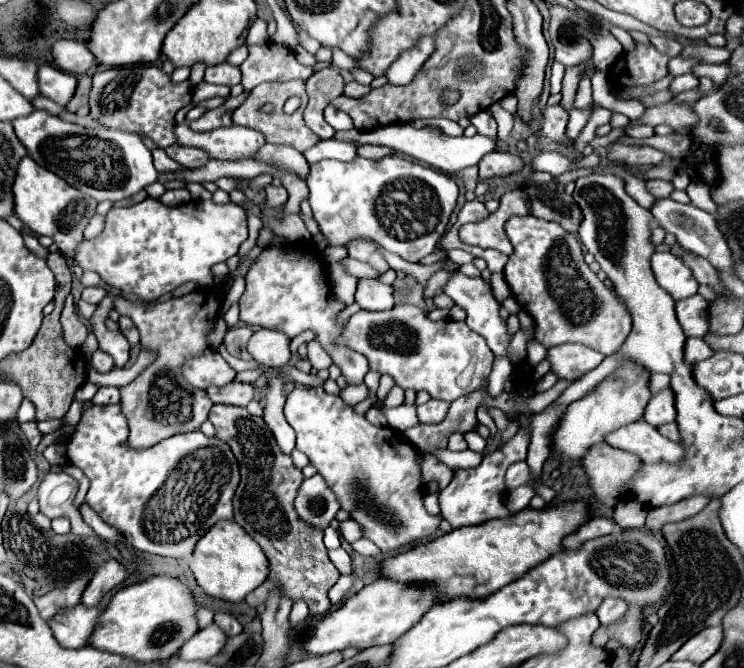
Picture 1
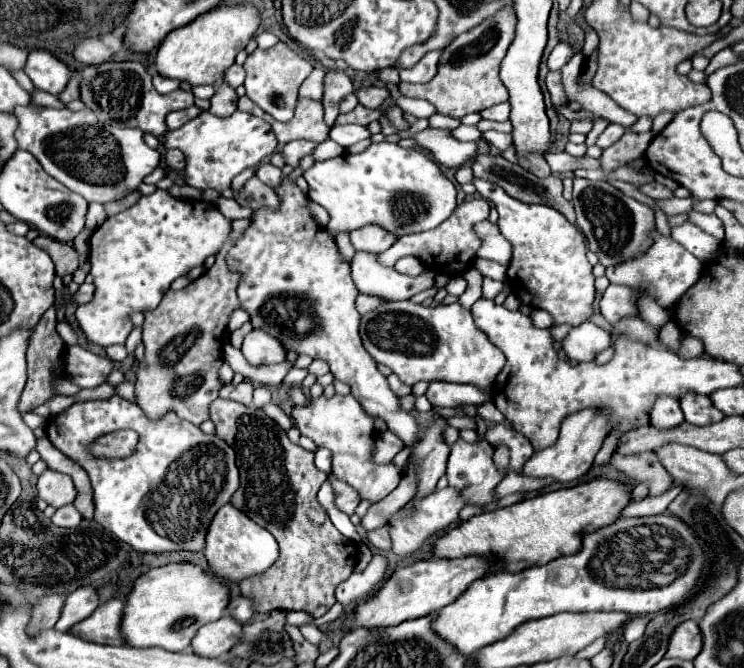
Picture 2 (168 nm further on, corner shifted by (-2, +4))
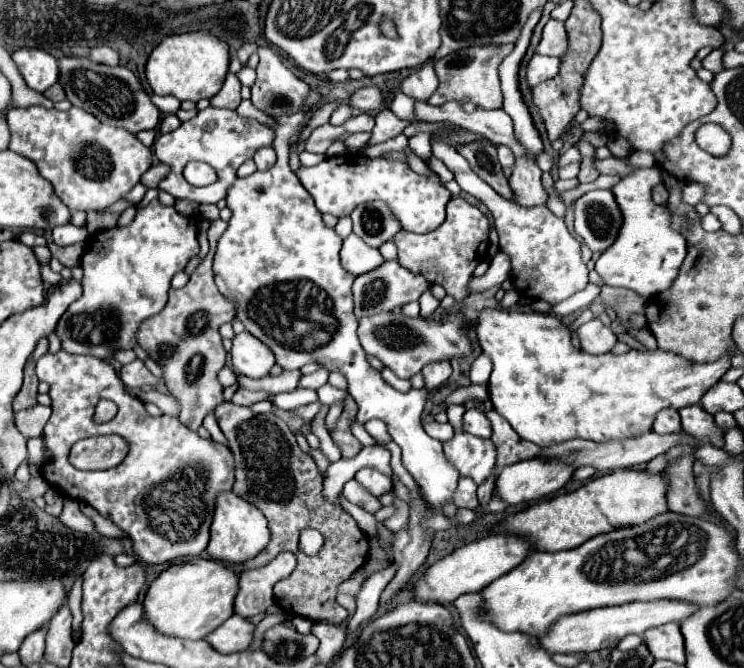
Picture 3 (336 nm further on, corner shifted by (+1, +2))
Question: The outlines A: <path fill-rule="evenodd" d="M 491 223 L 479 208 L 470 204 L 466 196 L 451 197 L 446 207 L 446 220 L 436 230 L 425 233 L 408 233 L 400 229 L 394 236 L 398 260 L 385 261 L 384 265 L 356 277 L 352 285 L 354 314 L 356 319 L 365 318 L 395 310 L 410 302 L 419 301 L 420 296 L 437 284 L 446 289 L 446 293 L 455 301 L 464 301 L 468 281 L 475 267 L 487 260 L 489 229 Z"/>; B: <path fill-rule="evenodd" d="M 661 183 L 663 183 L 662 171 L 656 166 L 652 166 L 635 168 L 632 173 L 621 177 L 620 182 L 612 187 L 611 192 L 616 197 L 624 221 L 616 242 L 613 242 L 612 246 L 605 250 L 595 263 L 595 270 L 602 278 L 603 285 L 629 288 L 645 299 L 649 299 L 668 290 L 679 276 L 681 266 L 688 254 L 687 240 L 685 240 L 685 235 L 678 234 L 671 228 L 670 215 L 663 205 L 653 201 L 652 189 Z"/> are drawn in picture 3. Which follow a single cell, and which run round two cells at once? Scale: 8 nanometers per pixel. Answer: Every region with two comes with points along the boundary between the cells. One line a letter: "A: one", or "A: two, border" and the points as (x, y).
A: two, border (398, 260), (402, 266), (414, 273), (423, 275), (430, 285)
B: one

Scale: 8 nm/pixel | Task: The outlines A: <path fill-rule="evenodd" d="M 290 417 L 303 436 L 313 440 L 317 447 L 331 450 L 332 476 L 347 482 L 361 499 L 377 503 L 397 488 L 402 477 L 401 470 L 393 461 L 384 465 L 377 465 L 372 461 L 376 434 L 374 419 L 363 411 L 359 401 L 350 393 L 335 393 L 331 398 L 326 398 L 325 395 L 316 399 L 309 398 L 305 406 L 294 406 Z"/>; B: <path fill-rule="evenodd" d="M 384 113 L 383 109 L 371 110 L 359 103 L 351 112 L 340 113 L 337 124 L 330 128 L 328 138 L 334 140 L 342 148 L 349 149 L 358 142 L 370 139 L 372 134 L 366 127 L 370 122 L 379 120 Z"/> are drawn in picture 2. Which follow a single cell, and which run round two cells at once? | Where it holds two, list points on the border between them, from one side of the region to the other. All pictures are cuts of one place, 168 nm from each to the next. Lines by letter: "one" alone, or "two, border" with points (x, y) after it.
A: one
B: two, border (337, 124), (356, 123), (365, 127)

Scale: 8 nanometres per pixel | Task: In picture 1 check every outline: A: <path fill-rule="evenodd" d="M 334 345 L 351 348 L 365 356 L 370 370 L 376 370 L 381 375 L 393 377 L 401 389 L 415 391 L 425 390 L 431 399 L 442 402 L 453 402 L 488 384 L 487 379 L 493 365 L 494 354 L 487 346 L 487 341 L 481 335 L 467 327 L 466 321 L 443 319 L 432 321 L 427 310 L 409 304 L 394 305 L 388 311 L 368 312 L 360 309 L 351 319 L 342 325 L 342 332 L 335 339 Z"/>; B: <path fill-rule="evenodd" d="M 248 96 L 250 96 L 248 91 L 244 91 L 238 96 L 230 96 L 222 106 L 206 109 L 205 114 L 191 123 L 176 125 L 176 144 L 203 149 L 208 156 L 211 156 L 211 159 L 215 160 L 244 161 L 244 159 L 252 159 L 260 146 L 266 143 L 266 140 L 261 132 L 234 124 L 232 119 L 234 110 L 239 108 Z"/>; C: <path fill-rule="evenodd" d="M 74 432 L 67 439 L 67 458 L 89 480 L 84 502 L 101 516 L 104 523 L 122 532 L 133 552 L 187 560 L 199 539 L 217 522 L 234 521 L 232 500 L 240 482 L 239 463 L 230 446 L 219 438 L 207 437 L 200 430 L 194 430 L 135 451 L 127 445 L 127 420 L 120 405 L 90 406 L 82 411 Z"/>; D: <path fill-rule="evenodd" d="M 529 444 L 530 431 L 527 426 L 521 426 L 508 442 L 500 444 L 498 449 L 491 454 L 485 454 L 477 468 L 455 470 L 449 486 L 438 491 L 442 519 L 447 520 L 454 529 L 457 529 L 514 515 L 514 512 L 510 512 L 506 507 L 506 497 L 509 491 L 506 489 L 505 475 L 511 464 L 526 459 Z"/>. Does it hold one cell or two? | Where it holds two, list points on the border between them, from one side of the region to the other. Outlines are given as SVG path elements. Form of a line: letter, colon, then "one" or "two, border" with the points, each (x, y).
A: one
B: two, border (188, 123), (191, 128), (197, 131), (208, 131), (216, 127), (228, 126), (232, 123)
C: one
D: one

